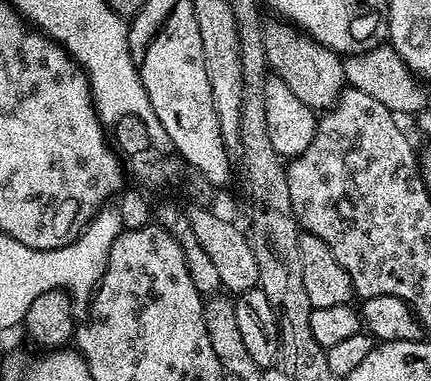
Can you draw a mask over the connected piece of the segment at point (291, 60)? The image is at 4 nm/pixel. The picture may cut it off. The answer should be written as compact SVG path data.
M275 19L272 25L264 24L262 28L263 50L270 72L279 77L301 103L316 111L330 109L347 85L340 54L317 44L302 29L282 20Z

